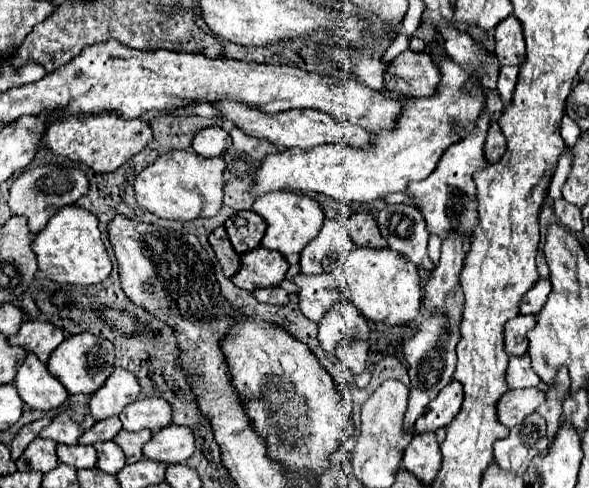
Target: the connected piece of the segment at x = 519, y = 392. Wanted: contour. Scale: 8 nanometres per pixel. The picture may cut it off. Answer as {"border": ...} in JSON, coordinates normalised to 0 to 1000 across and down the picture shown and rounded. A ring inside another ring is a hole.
{"border":[[[910,793],[859,801],[842,826],[842,850],[852,871],[876,875],[890,863],[893,850],[907,846],[913,830],[924,826],[924,805]]]}

